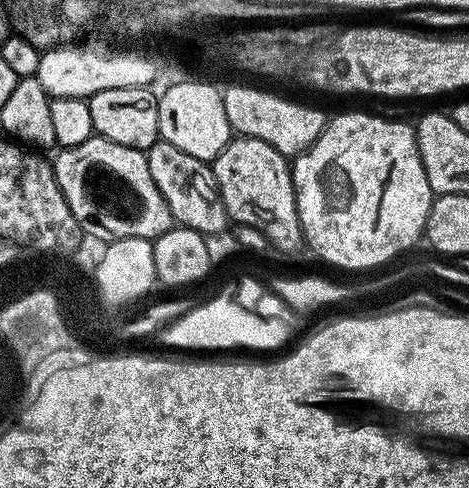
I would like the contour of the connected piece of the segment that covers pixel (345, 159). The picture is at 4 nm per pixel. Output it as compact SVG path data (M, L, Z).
M340 112L333 120L331 117L325 123L320 137L307 150L295 157L291 161L290 167L292 169L292 185L296 191L300 228L304 232L304 238L311 239L314 246L312 252L318 250L322 253L320 260L324 264L333 264L336 268L359 270L363 265L375 264L377 261L384 260L385 256L390 256L396 260L396 249L404 248L405 244L408 244L412 239L425 235L434 193L426 178L426 170L422 166L422 158L416 145L416 129L411 123L403 124L400 120L387 120L384 116L371 116L368 112Z

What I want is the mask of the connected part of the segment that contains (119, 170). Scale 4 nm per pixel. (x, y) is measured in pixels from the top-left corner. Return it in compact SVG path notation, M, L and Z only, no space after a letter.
M93 134L77 148L66 148L59 154L61 156L54 160L56 181L81 229L89 228L96 236L104 236L109 232L109 237L118 240L146 238L154 241L173 227L172 211L150 175L147 155L141 149L122 146L118 142L110 142L105 136Z

